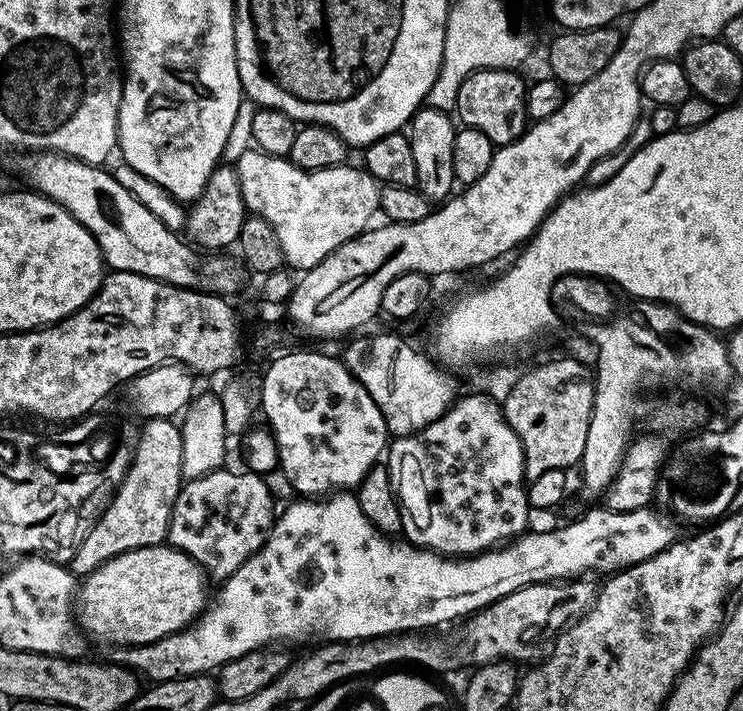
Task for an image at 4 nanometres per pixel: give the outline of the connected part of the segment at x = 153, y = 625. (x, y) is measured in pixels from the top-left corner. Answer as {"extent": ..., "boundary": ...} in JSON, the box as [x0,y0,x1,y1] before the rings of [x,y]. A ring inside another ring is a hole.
{"extent":[74,543,209,646],"boundary":[[[167,543],[117,551],[91,571],[79,585],[74,611],[85,637],[111,646],[153,644],[180,632],[204,611],[209,599],[204,569]]]}

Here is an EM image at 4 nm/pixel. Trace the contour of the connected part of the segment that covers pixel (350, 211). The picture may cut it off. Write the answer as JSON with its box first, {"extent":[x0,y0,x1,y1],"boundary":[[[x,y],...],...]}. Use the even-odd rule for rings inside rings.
{"extent":[234,150,381,270],"boundary":[[[250,150],[242,154],[240,160],[235,161],[234,167],[247,211],[253,216],[266,218],[266,222],[274,226],[274,234],[278,234],[278,242],[282,242],[285,261],[293,269],[307,270],[318,266],[318,262],[338,250],[338,246],[365,231],[373,223],[372,215],[380,212],[381,185],[363,167],[351,168],[350,165],[351,163],[345,162],[333,168],[307,172],[294,166],[292,161],[285,157],[271,156],[269,152],[259,150]]]}

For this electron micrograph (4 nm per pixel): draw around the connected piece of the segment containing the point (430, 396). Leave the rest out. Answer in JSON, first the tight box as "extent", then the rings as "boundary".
{"extent":[342,332,454,437],"boundary":[[[388,332],[359,336],[352,338],[357,340],[347,341],[348,349],[342,353],[343,364],[369,392],[393,437],[411,436],[448,411],[454,395],[448,385],[447,371],[437,367],[427,355],[415,352],[400,336],[391,336]]]}

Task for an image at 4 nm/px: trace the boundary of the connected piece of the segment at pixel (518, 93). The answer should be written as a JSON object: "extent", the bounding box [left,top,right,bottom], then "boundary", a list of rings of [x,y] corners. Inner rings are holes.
{"extent":[455,68,530,146],"boundary":[[[488,68],[470,73],[458,87],[455,119],[465,128],[473,128],[486,134],[486,138],[490,138],[494,146],[514,142],[530,124],[524,105],[526,80],[523,80],[520,74],[513,69]]]}

